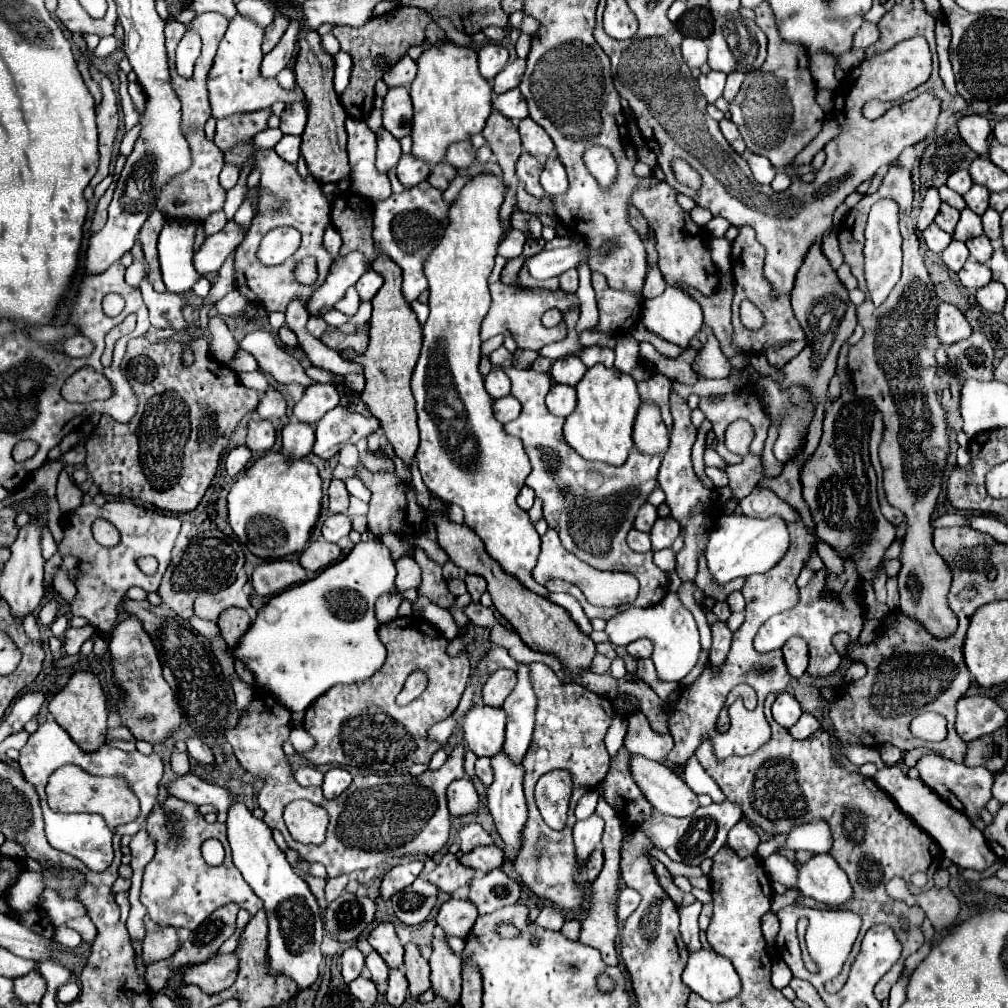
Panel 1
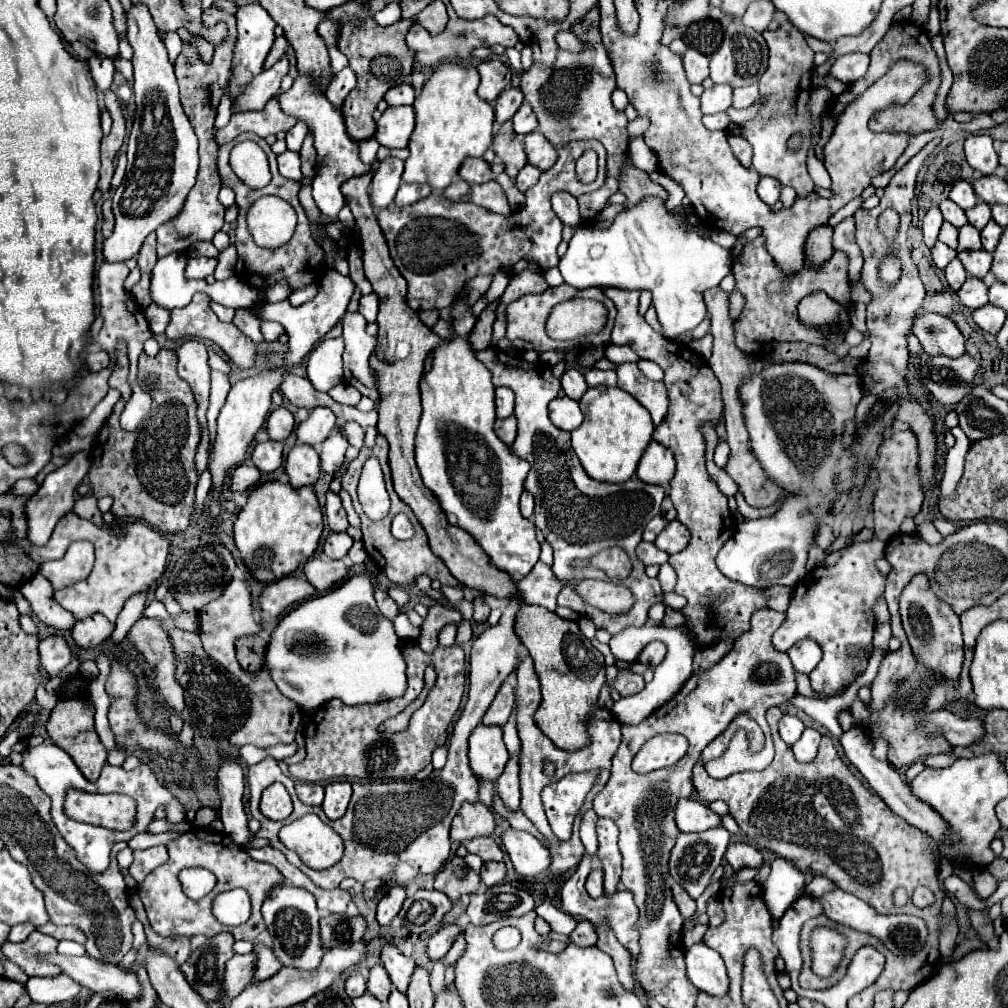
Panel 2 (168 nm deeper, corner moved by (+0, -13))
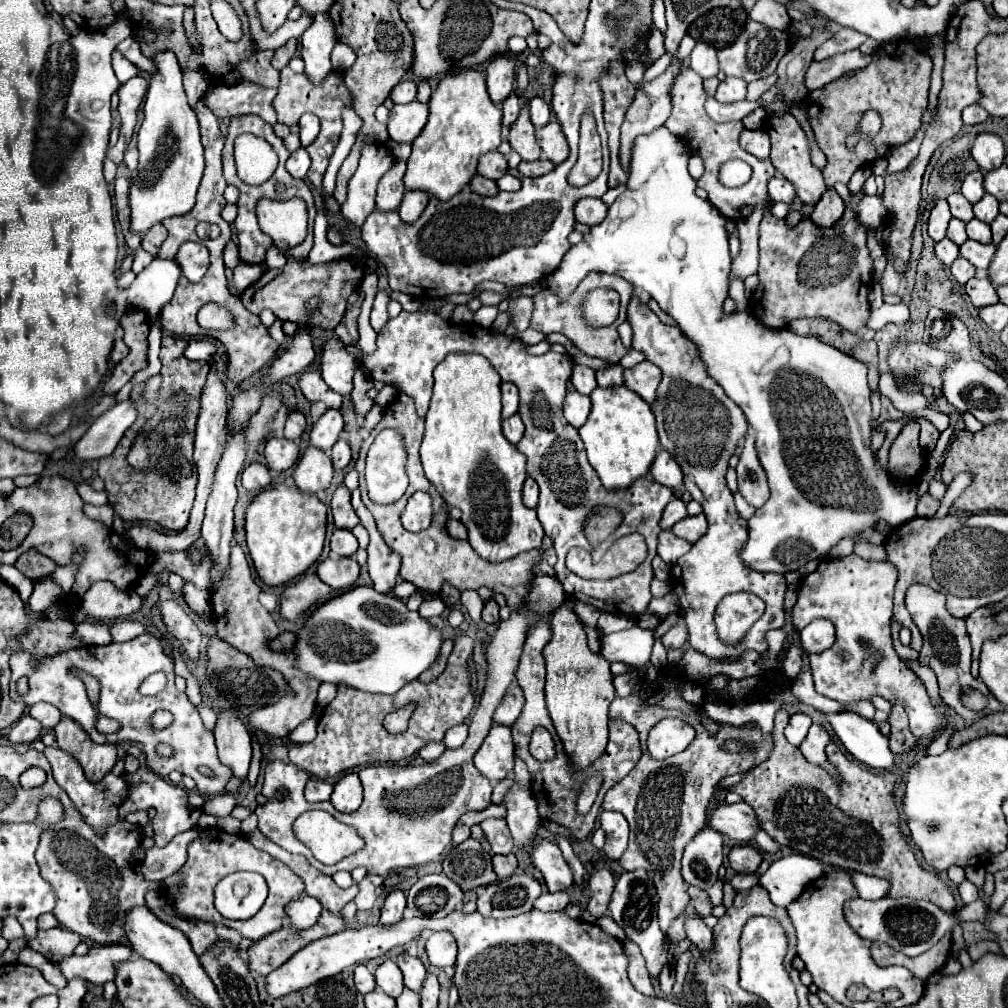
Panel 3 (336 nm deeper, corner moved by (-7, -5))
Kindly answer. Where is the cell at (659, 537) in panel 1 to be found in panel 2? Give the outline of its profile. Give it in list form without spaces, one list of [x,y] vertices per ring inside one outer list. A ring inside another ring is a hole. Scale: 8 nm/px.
[[[673,520],[673,522],[669,522],[669,524],[665,526],[665,530],[657,536],[655,544],[657,544],[661,550],[665,550],[667,554],[677,554],[677,552],[685,550],[685,546],[689,544],[689,538],[691,538],[689,530],[687,530],[681,522]]]

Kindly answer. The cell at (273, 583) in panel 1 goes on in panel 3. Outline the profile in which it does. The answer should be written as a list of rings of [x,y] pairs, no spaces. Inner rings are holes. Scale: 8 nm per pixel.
[[[302,574],[302,578],[284,586],[284,594],[280,600],[280,616],[284,620],[296,620],[308,608],[322,604],[328,598],[332,598],[332,590],[316,574]]]

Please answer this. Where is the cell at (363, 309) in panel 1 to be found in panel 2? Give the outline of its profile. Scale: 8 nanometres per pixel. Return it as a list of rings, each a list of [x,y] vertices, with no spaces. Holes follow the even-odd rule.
[[[321,340],[307,362],[307,374],[315,390],[319,392],[329,392],[333,386],[341,384],[343,378],[343,364],[341,364],[341,354],[343,354],[343,340]]]

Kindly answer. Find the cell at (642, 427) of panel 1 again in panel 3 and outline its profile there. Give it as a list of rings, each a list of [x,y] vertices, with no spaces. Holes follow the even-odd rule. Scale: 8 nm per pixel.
[[[660,450],[650,466],[650,474],[656,482],[668,486],[668,488],[676,488],[682,484],[682,470],[678,466],[678,462],[672,458],[672,454],[668,454],[666,450]]]

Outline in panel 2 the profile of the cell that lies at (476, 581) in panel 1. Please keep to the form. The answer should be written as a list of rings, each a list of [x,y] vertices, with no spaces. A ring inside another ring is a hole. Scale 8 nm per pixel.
[[[475,598],[473,606],[475,606],[475,612],[473,612],[473,618],[475,618],[475,622],[479,622],[479,624],[487,622],[487,618],[489,618],[489,612],[491,612],[491,608],[487,606],[487,602],[485,602],[483,598]]]

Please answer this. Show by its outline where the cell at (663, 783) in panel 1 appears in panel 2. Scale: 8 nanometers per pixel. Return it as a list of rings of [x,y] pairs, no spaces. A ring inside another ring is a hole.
[[[695,798],[679,800],[675,820],[681,832],[705,832],[713,826],[721,826],[721,816]]]

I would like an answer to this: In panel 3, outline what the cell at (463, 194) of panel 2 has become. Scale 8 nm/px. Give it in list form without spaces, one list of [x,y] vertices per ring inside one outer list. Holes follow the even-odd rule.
[[[476,174],[476,176],[470,180],[470,188],[472,188],[472,192],[476,192],[476,194],[480,194],[480,196],[494,196],[494,194],[498,192],[496,182],[492,182],[492,180],[488,180],[488,178],[480,176],[480,174]]]

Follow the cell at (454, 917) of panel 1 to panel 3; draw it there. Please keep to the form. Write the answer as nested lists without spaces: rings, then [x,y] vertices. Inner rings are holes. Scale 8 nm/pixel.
[[[434,932],[426,942],[426,954],[430,964],[438,968],[454,966],[456,962],[456,940],[450,932]]]

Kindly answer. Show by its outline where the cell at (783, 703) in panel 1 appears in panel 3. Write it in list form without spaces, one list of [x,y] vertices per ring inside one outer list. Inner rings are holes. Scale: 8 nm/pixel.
[[[800,712],[792,714],[792,716],[790,716],[790,722],[788,722],[788,726],[786,726],[786,738],[788,738],[788,742],[790,742],[792,746],[800,746],[802,740],[806,738],[806,734],[808,734],[810,724],[812,724],[810,716],[800,714]]]

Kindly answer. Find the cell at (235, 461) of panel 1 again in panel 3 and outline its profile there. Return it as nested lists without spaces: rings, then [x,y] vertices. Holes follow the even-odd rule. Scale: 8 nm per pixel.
[[[258,462],[250,464],[242,472],[242,486],[246,490],[264,490],[270,486],[270,470]]]

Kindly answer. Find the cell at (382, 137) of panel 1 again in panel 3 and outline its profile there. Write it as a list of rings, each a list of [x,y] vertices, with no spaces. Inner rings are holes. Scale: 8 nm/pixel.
[[[394,160],[392,168],[382,176],[378,184],[378,196],[376,196],[376,208],[378,210],[396,210],[402,202],[402,196],[406,192],[402,176],[406,172],[406,162],[404,160]]]

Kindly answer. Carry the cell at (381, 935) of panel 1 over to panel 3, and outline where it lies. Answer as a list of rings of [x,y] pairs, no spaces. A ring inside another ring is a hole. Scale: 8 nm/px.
[[[404,952],[404,954],[398,954],[396,964],[398,964],[398,968],[400,968],[402,974],[404,974],[404,984],[406,984],[410,990],[420,992],[422,982],[424,982],[424,978],[426,978],[426,968],[424,968],[424,964],[420,962],[420,958],[418,958],[418,956],[410,956],[410,954]]]

